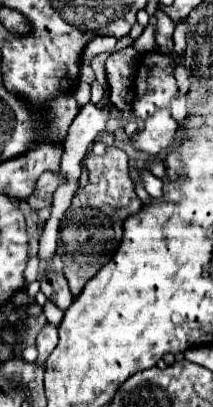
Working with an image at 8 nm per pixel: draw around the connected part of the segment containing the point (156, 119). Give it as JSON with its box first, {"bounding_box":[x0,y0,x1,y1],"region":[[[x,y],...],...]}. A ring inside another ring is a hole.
{"bounding_box":[132,110,176,156],"region":[[[158,110],[158,114],[152,114],[146,120],[144,130],[132,136],[132,146],[140,152],[156,156],[160,154],[160,150],[172,146],[174,136],[176,136],[176,120],[172,118],[170,110]]]}

